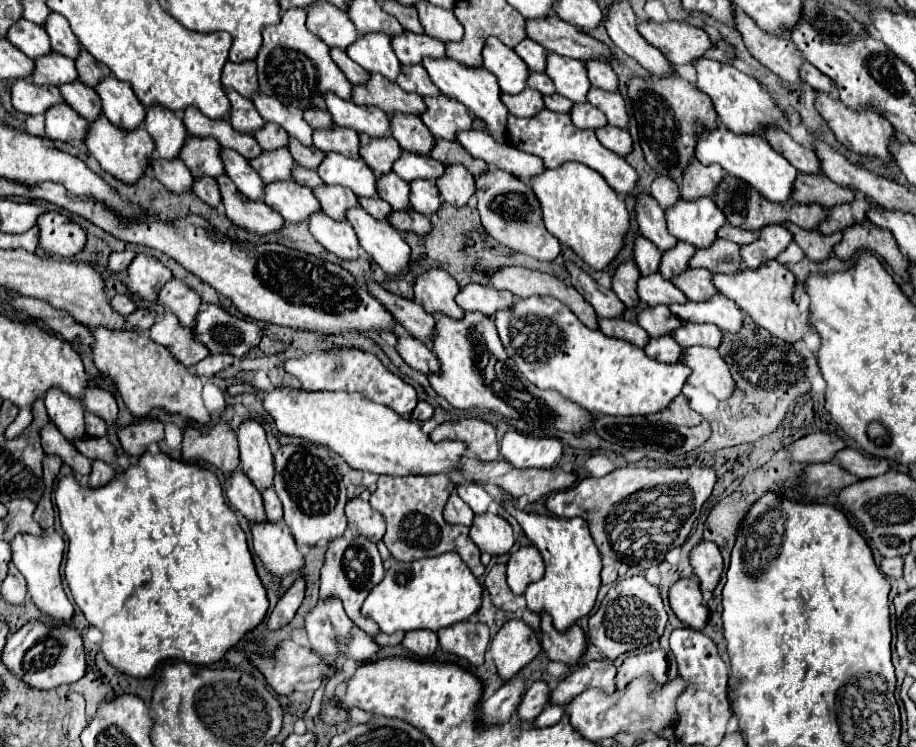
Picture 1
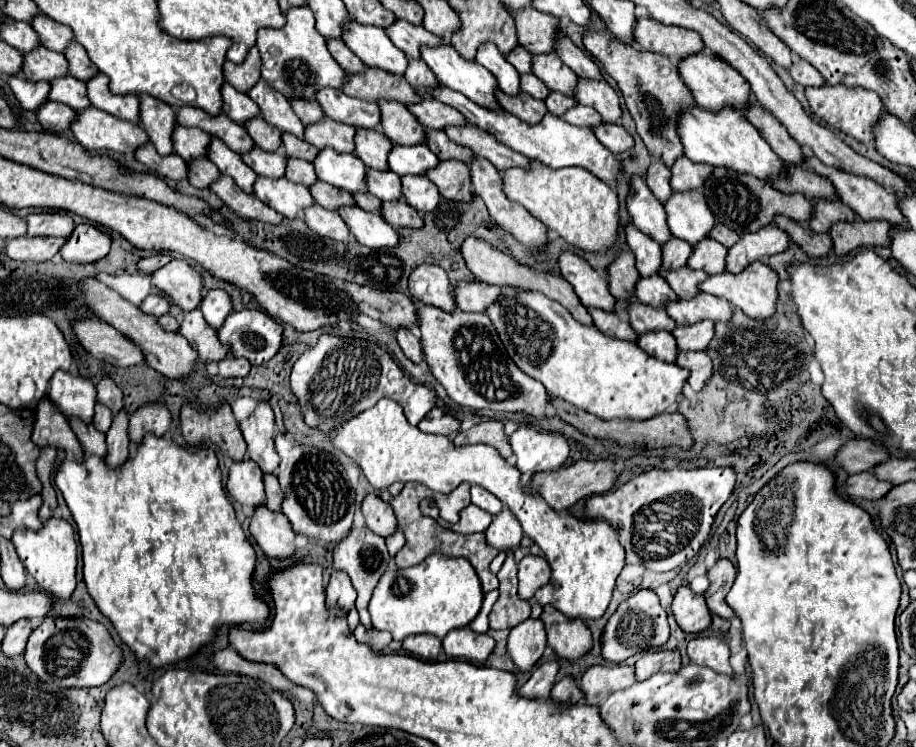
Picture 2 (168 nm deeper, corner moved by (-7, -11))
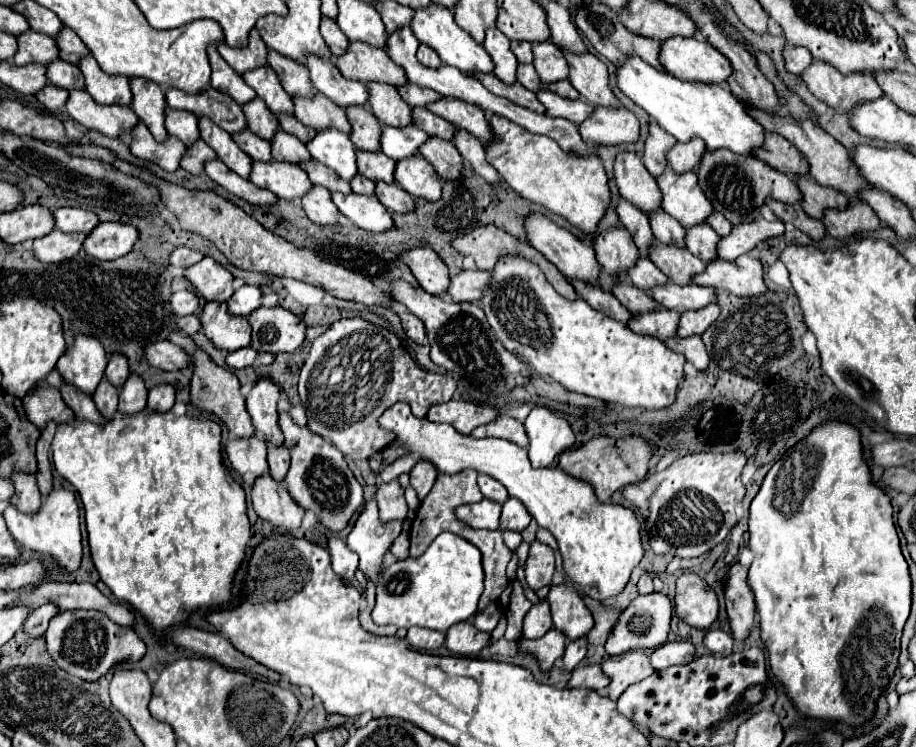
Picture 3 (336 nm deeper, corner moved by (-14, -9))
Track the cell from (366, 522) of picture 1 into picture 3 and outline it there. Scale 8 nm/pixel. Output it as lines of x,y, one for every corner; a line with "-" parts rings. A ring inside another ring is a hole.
398,480
380,484
376,492
378,508
380,508
380,520
390,522
390,520
404,520
408,506
404,500
404,488
400,486

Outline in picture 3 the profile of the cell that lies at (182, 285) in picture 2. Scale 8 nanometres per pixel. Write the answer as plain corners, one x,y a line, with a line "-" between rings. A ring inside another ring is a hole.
210,256
186,268
186,278
194,284
194,288
204,300
226,302
234,294
234,288
232,288
234,276

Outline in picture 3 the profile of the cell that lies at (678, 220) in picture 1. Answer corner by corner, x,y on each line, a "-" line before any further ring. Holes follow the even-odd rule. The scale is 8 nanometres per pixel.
666,168
656,178
656,184
662,192
662,208
684,228
704,222
712,212
712,204
696,182
696,172
674,174
672,168

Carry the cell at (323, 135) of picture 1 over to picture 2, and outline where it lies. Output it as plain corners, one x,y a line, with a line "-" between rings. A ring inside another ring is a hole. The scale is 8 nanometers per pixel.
327,116
325,120
321,120
321,124
305,128
305,140
319,150
333,148
341,154
355,152
355,128
349,128
347,124
337,124

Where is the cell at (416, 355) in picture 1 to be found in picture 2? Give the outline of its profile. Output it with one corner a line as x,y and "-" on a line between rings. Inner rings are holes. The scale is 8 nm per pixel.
407,328
397,330
397,342
399,342
403,354
405,354
413,364
419,364
419,362
423,360
421,340
419,340
419,336
417,336
413,330
407,330

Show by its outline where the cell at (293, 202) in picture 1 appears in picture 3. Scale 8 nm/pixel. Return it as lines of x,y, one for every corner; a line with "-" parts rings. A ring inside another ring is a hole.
252,162
250,180
256,186
272,190
278,198
302,198
312,184
308,182
308,176
300,166
290,162

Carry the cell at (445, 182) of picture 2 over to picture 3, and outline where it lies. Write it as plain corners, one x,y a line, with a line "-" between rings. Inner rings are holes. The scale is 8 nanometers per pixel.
430,136
424,146
420,146
418,150
432,166
434,170
444,178
444,180
454,180
456,176
460,176
462,170
462,156
456,150
454,142
450,140
442,140
436,136

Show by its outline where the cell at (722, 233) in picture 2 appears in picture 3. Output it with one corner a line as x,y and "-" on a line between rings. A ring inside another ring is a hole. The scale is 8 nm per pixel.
716,210
706,218
706,224
710,224
718,232
718,236
730,234
730,230
732,230
732,224
720,212
716,212

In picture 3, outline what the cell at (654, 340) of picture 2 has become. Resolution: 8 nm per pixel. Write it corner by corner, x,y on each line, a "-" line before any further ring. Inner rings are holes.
656,306
654,310
648,310
644,314
630,316
628,326
636,334
638,332
640,334
652,334
652,336
664,340
664,338
672,338
672,334
676,334
678,318
680,318
678,310
668,310
668,308

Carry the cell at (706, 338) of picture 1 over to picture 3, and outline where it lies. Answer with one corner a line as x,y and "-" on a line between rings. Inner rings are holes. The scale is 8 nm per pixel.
708,304
702,310
686,310
680,316
678,324
678,336
688,338
688,336
700,336
704,330
718,318
720,306
718,304

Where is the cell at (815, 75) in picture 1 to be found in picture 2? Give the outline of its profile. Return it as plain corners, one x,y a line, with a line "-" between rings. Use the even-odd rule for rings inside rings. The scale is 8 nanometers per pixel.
795,58
795,62
793,62
793,66
789,68
789,74
791,74
791,78
797,82
797,84
801,84
801,86
815,86
815,88
819,88
821,84
825,84
825,78
809,64
809,62
805,62
803,58

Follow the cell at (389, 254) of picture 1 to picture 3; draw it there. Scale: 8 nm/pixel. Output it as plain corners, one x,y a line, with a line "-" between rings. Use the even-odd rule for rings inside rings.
334,192
332,202
338,206
338,210
346,218
350,218
356,226
368,232
384,232
384,230
390,230
390,226
394,226
392,216
376,196
364,196
354,192
350,194

